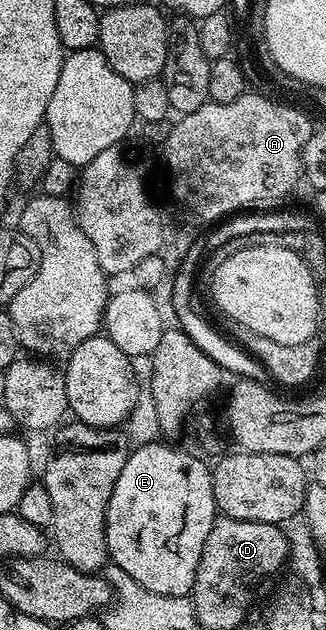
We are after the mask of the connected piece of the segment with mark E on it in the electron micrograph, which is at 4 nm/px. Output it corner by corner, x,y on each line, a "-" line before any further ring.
144,441
143,445
136,446
128,453
125,460
125,468
121,468
121,476
117,476
117,484
113,488
113,496
109,500
107,509
107,553
110,561
114,565
125,568
141,588
149,588
149,592
157,592
161,596
181,596
182,598
190,595
193,588
193,580
197,576
197,564
201,560
201,552
205,540
209,540
209,532
213,528
217,511
213,500
213,484
211,483
210,465
206,466
195,454
190,454
187,450
178,450
175,446
166,446
163,442

